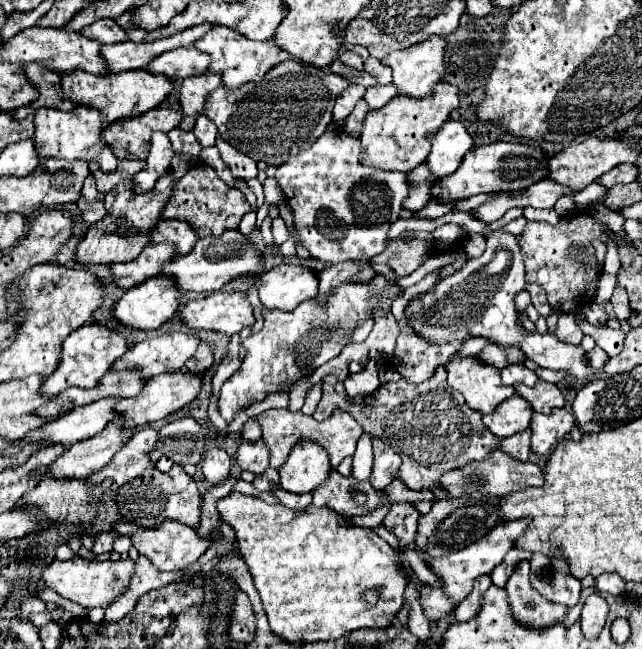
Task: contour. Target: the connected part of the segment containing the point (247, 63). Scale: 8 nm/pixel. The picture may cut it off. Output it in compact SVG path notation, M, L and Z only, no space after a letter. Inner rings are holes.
M212 27L202 39L194 43L194 47L210 55L208 73L222 73L222 83L226 87L240 87L242 83L260 81L266 75L266 71L270 71L270 67L278 65L284 59L290 59L286 51L282 51L280 47L274 47L274 41L264 41L264 43L250 41L228 27Z

